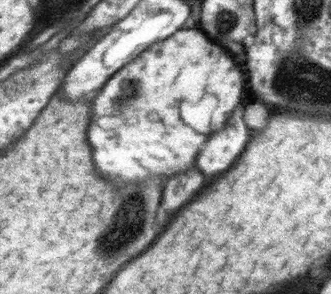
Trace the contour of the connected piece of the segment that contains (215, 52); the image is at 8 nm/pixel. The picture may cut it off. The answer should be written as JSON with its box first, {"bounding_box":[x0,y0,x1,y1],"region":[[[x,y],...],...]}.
{"bounding_box":[89,24,243,188],"region":[[[190,24],[175,36],[154,44],[116,72],[95,97],[89,136],[99,172],[105,174],[109,182],[115,182],[117,188],[125,188],[133,182],[145,182],[153,174],[171,178],[195,168],[203,146],[215,132],[221,132],[233,116],[233,110],[241,102],[241,92],[243,80],[239,66],[201,26]]]}

